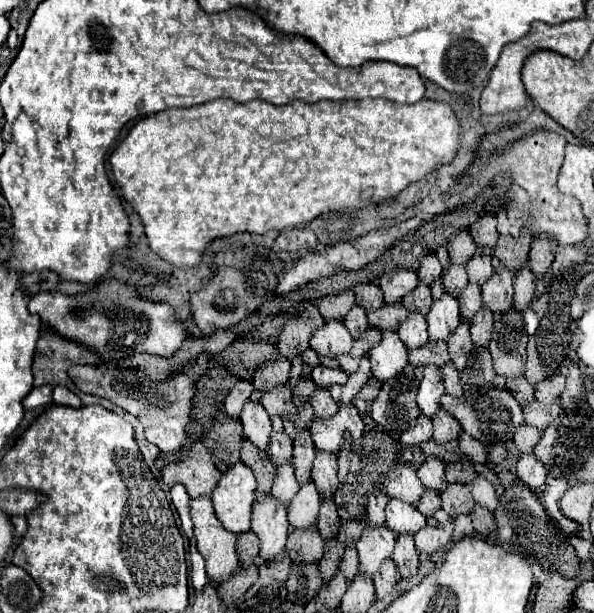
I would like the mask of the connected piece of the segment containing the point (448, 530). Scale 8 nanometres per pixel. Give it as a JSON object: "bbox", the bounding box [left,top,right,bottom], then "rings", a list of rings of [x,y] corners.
{"bbox":[416,519,454,555],"rings":[[[454,519],[448,523],[436,523],[434,527],[422,527],[416,535],[416,547],[426,555],[434,553],[436,549],[444,549],[452,541],[452,531],[454,531]]]}

